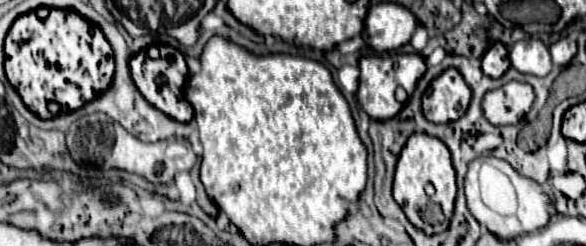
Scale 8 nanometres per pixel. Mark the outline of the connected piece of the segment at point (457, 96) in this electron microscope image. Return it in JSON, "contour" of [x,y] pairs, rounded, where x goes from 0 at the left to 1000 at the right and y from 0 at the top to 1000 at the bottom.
{"contour":[[[776,276],[753,293],[725,366],[718,431],[729,488],[763,504],[794,463],[804,407],[804,366]]]}

